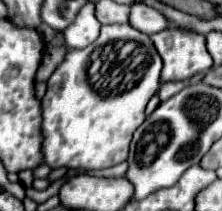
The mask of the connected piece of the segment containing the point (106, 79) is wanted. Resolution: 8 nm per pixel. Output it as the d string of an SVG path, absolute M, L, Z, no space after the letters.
M106 24L102 26L102 32L98 36L96 42L92 42L90 46L82 48L82 50L70 50L64 58L64 62L54 70L54 74L50 76L48 80L48 90L42 98L42 110L44 110L44 162L50 166L50 168L60 168L60 166L66 166L66 168L110 168L110 166L116 166L120 162L124 162L128 158L128 152L130 152L130 142L132 142L132 134L136 132L136 128L140 126L140 122L146 120L146 104L148 100L158 92L160 88L160 70L162 70L162 60L160 60L160 54L156 52L150 36L134 30L132 26L128 24Z

